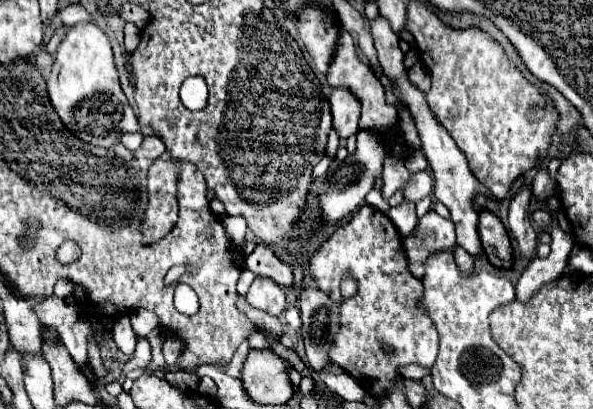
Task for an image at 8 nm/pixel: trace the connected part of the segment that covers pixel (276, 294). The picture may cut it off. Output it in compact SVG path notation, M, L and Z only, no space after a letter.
M256 278L246 294L246 300L250 302L250 306L268 312L270 316L280 316L286 308L284 290L270 278Z

